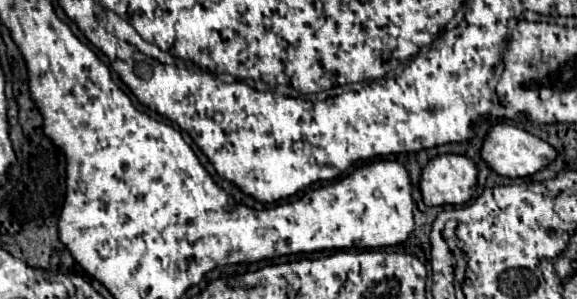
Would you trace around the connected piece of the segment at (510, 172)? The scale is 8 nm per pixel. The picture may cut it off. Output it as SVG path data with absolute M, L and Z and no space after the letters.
M500 122L500 124L490 126L484 138L484 144L480 148L480 156L490 166L490 170L494 170L496 174L508 176L508 178L524 178L524 176L532 176L534 172L544 168L548 162L552 162L556 158L556 150L544 140L532 136L530 132L516 128L512 124Z

